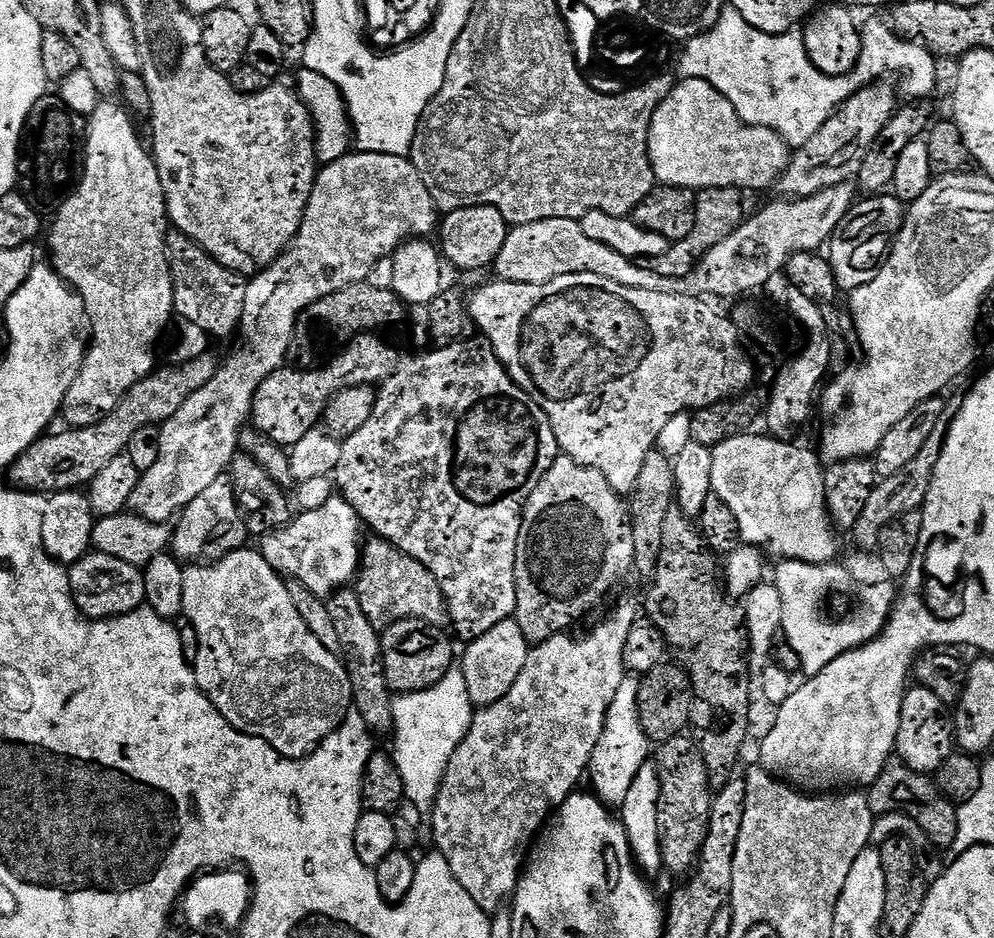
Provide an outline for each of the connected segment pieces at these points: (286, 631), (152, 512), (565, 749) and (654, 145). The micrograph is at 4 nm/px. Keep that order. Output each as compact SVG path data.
M245 546L238 552L224 556L221 560L185 567L184 616L192 623L192 628L196 631L197 638L200 639L200 653L197 654L196 660L194 656L196 681L200 691L219 710L222 718L226 718L226 722L230 722L230 726L234 726L239 732L248 733L249 736L261 736L274 750L278 750L278 754L282 754L288 760L301 761L305 756L312 755L316 740L320 740L320 736L331 734L332 728L336 728L336 720L340 720L340 716L344 716L344 708L349 708L353 704L352 683L343 659L337 653L326 650L326 646L322 646L322 642L318 642L318 638L314 638L314 634L310 630L310 626L306 626L302 614L298 614L298 609L294 606L294 598L290 598L290 590L285 577L272 569L270 562L266 562L266 558L259 550L252 549L251 552L250 549L251 547Z
M359 150L349 151L347 156L338 158L338 162L330 162L323 165L317 171L316 185L310 196L310 202L304 211L304 220L300 223L300 230L296 235L296 239L292 241L288 251L283 252L278 259L273 260L267 268L257 271L255 275L248 280L248 293L246 294L246 310L245 317L252 320L252 352L248 352L245 356L240 356L237 360L232 360L228 365L221 367L217 371L216 377L206 386L189 398L182 406L182 410L178 410L178 414L174 414L172 420L168 420L160 428L160 457L154 467L149 472L143 473L140 477L140 485L138 490L132 496L130 505L131 511L143 519L148 519L152 523L165 524L169 523L171 516L179 517L185 508L190 506L190 502L194 502L194 498L198 498L198 494L202 494L202 490L206 490L206 486L210 486L214 481L221 479L229 471L232 459L238 454L240 447L240 435L245 431L246 425L249 423L252 415L252 403L256 398L256 391L262 386L262 382L266 382L266 378L270 378L274 373L285 367L288 356L288 347L292 344L296 332L298 336L298 321L307 312L308 308L314 302L318 302L323 296L329 296L335 292L341 292L343 288L350 287L351 284L363 284L367 281L370 270L382 258L392 256L401 244L411 241L413 238L428 238L432 231L434 233L438 228L438 209L436 203L432 201L430 190L426 190L426 182L422 182L422 174L418 174L418 170L413 166L408 156L391 156L390 154L382 154L381 152L362 152Z
M624 604L613 612L612 617L605 624L598 625L589 636L584 636L581 640L571 640L571 635L561 634L535 645L529 651L526 666L522 666L522 674L518 674L518 682L514 682L510 694L506 694L506 698L494 702L488 708L479 709L473 715L472 724L462 738L458 750L454 750L444 775L444 782L440 787L440 794L436 799L436 807L430 816L432 832L436 835L434 848L446 858L454 878L458 878L460 885L470 894L470 898L478 902L482 911L489 914L499 913L501 911L499 908L504 903L505 907L515 897L516 885L520 883L522 869L525 867L534 841L556 809L561 808L568 801L569 796L577 791L576 783L582 778L585 779L589 771L591 755L594 754L595 747L598 746L599 738L602 736L603 727L606 726L607 711L610 710L610 704L614 702L614 696L618 693L618 686L622 684L626 675L624 666L626 638L630 638L630 626L634 626L637 618L638 608L636 612L634 605Z
M685 80L673 83L670 94L654 110L648 135L648 157L657 181L670 188L768 188L777 183L788 169L790 146L774 130L766 126L743 124L730 102L710 82Z

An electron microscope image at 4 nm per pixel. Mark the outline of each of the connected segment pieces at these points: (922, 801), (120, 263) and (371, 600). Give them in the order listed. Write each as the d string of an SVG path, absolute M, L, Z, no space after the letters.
M889 762L867 789L866 795L873 817L900 812L918 822L929 836L933 849L951 850L954 846L958 838L958 808L946 799L931 775L910 770L910 766L899 762Z
M102 102L94 110L92 116L87 117L88 134L86 137L86 151L84 163L82 165L82 175L75 185L74 191L67 197L68 201L60 208L60 213L56 216L56 221L52 224L52 257L51 263L54 265L60 276L72 285L84 299L84 305L88 310L90 321L90 332L94 337L94 343L89 347L87 356L84 357L84 369L76 380L74 387L68 391L68 397L64 400L62 409L63 419L69 420L72 428L89 428L92 424L98 424L105 416L108 416L119 406L124 394L129 392L140 380L152 375L156 364L156 343L160 340L160 335L168 328L172 316L174 320L174 309L176 299L172 289L172 265L170 263L170 221L168 219L168 207L164 201L164 191L160 175L156 169L156 161L149 149L140 141L140 136L136 133L137 125L123 103L108 104L112 102Z
M372 538L362 548L362 569L358 576L358 591L362 610L370 618L370 626L378 630L389 628L399 620L421 620L444 628L449 623L448 603L438 586L438 578L405 552L399 552L386 540Z

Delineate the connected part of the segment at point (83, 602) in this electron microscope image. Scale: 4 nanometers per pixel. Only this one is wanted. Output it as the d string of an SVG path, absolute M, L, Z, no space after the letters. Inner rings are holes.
M95 550L71 565L72 596L76 605L89 621L111 620L120 616L129 616L132 612L145 607L146 582L139 567L123 561L122 558L104 554Z

